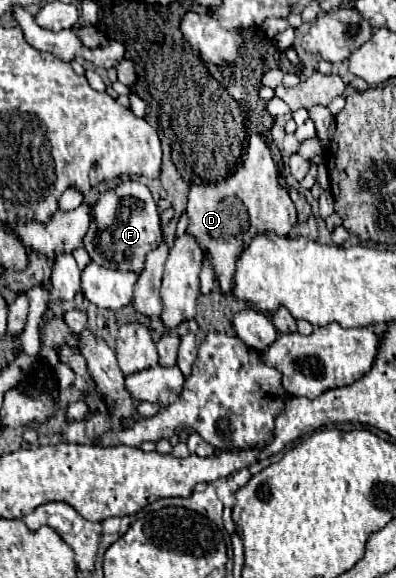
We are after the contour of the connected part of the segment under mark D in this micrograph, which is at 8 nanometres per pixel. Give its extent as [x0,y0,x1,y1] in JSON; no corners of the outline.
[187,134,297,294]

